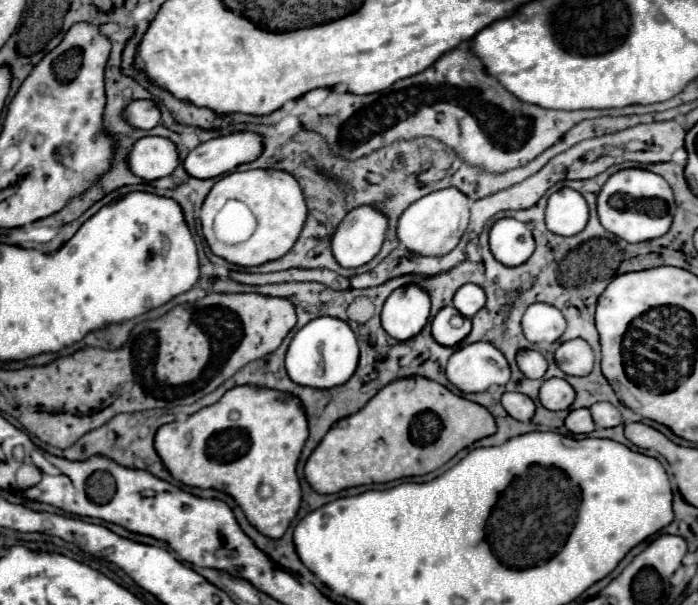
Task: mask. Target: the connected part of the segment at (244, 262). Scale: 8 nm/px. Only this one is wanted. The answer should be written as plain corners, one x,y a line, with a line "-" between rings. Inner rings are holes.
252,169
252,171
234,171
224,175
208,193
202,205
200,221
202,221
204,237
214,255
224,257
226,261
242,265
242,267
252,267
252,265
262,265
266,261
274,261
286,255
296,243
304,227
306,215
308,215
308,209
306,209
302,187
298,185
296,179
292,179
292,175
288,175
288,171
-
228,199
240,199
242,203
248,203
248,207
252,207
252,213
256,215
256,235
252,235
248,243
228,245
228,243
220,243
216,235
212,235
212,219
216,217
216,211
220,211
220,207
224,207

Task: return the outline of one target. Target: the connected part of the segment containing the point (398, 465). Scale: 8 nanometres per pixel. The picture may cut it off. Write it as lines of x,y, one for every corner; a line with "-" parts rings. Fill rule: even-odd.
396,379
358,413
336,421
306,461
306,481
318,493
426,475
478,439
496,433
494,417
478,403
454,395
432,379

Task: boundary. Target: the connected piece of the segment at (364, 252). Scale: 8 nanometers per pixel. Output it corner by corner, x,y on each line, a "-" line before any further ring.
372,205
352,209
338,225
332,237
332,253
342,267
368,263
382,247
388,219

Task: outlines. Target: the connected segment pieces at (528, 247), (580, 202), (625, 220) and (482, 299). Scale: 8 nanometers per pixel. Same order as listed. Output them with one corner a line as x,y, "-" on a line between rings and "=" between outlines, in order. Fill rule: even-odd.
512,217
498,219
490,227
490,251
502,265
522,265
534,253
532,233
522,221
=
558,189
546,205
546,227
556,235
576,235
588,223
588,205
574,189
=
622,169
608,177
598,193
598,217
606,231
628,243
656,239
670,229
676,211
674,195
664,177
646,169
=
466,283
454,295
454,307
464,317
472,317
476,311
480,311
484,307
484,303
486,303
486,293
482,291
482,287
478,287
474,283

